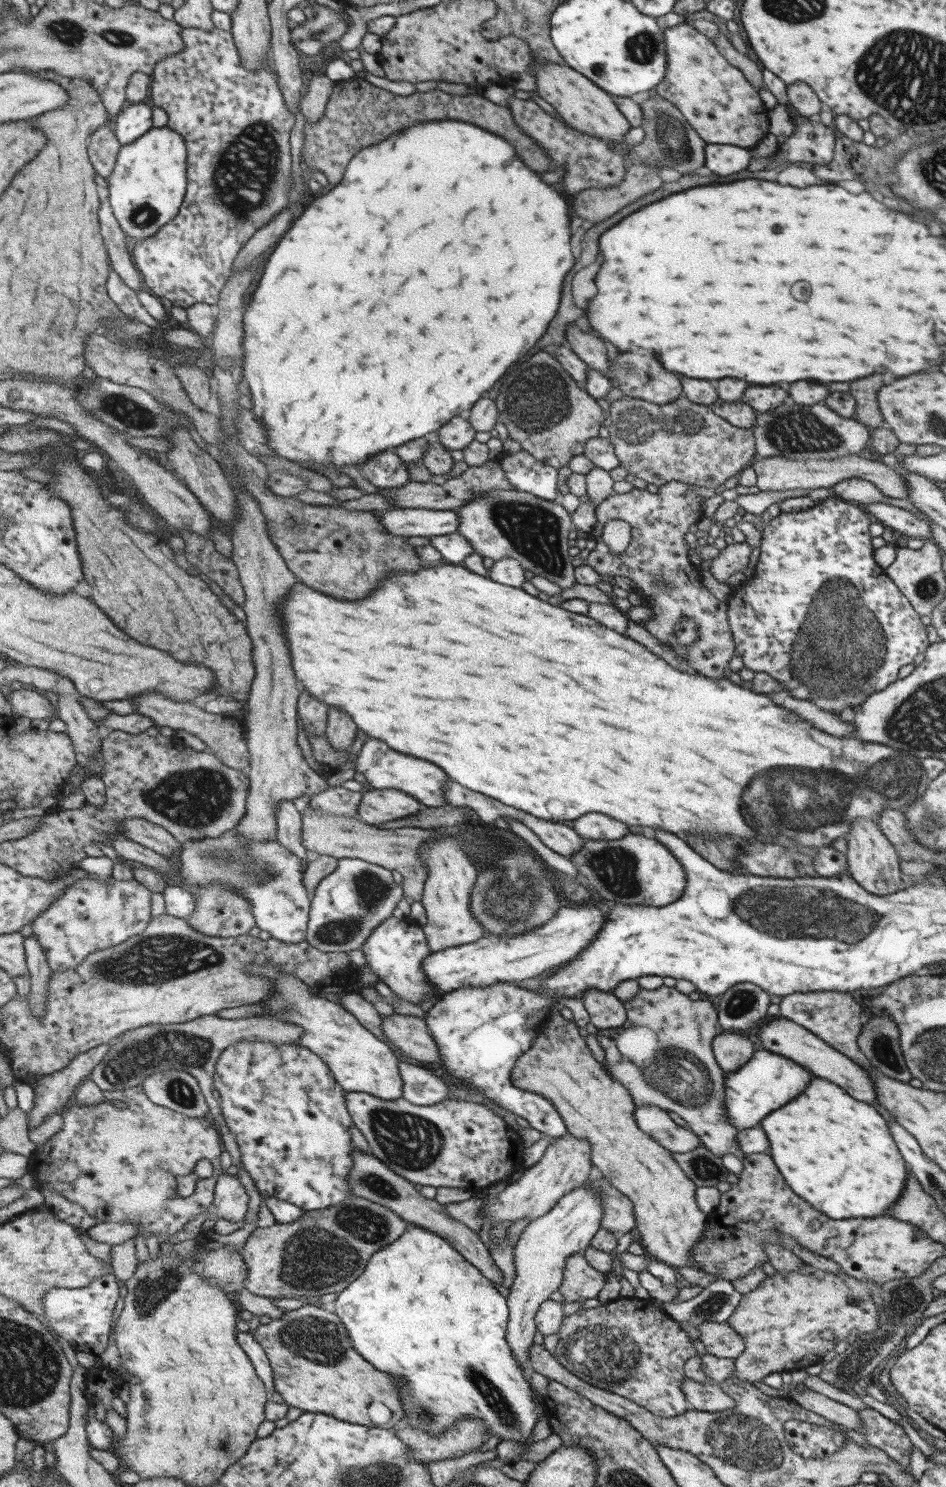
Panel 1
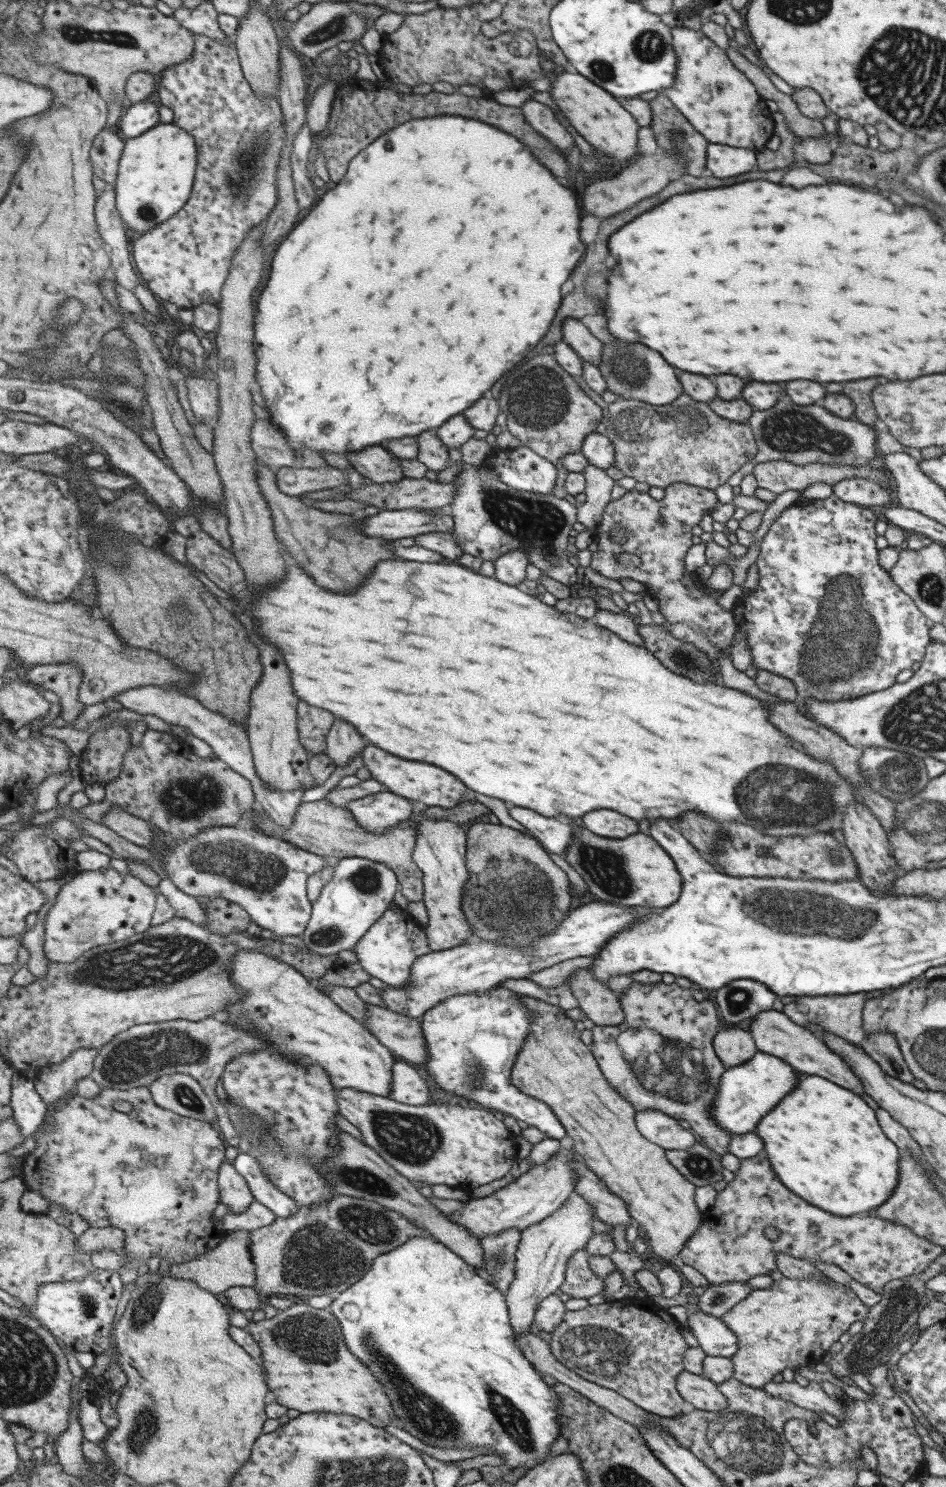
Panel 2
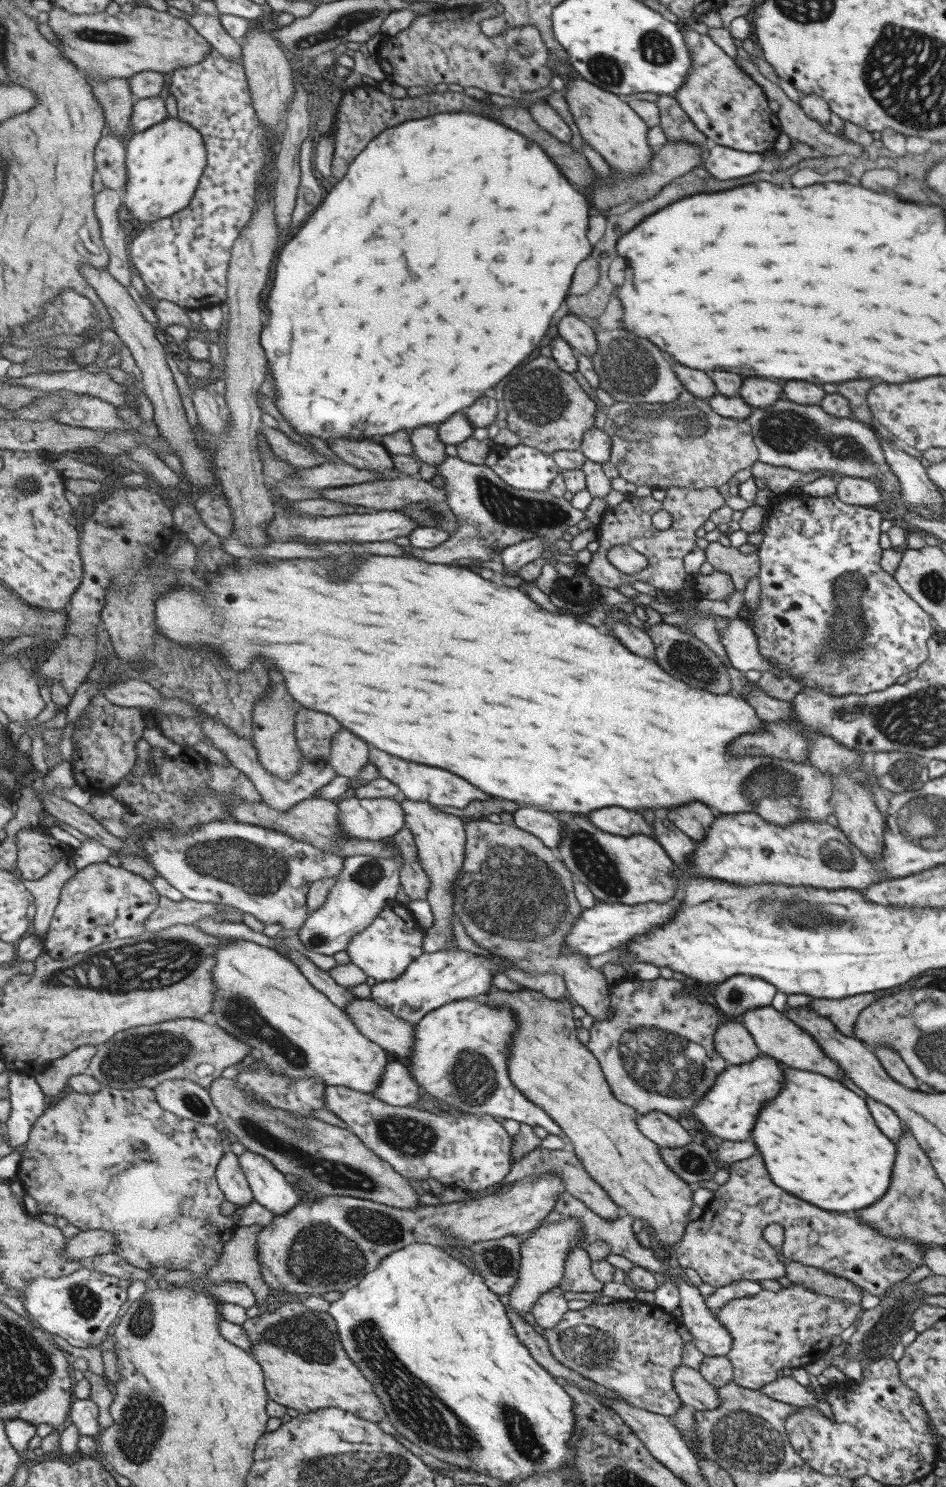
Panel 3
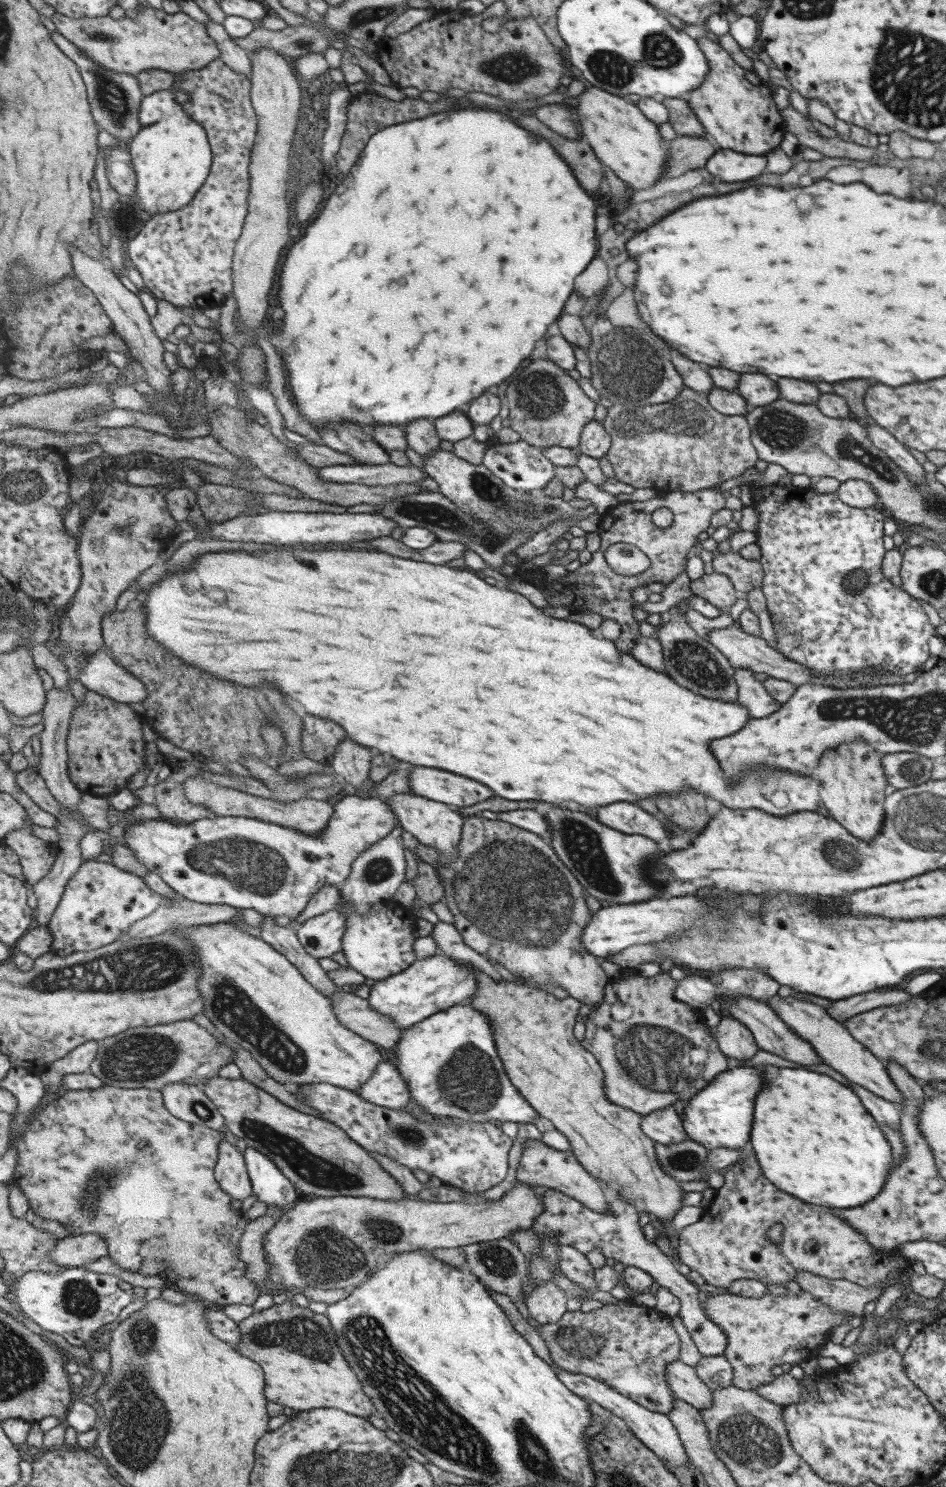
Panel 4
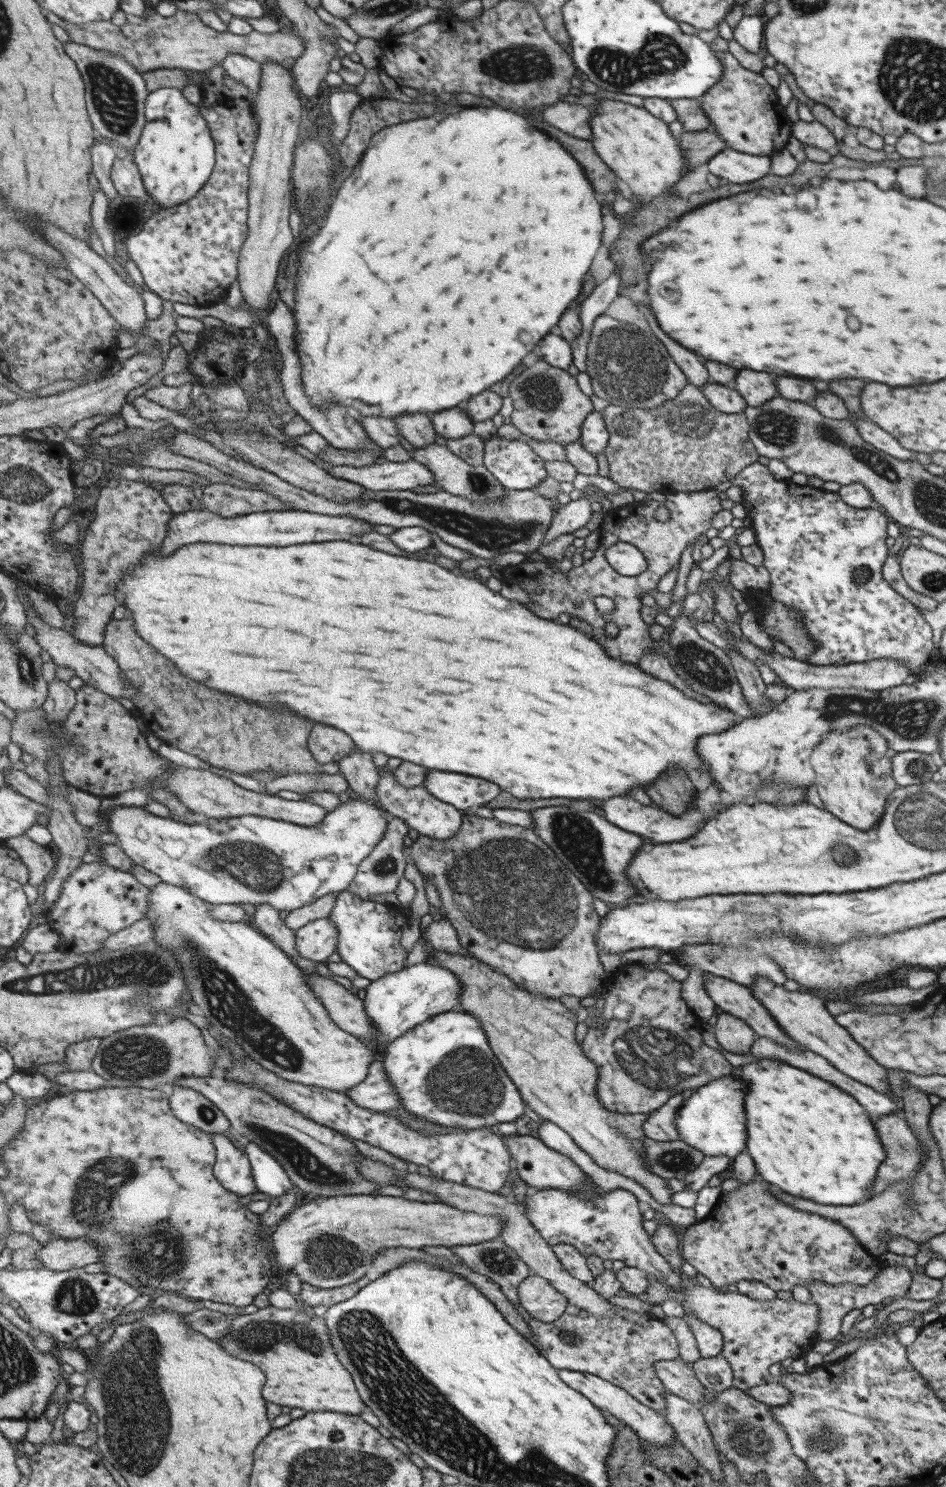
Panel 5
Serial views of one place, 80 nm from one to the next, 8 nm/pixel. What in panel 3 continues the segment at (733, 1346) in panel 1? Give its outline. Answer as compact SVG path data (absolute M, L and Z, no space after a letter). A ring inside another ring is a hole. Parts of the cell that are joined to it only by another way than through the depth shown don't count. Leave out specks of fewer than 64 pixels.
M675 1279L678 1290L679 1325L685 1326L695 1348L708 1357L723 1356L730 1349L731 1337L724 1326L706 1307L697 1287L687 1280Z

